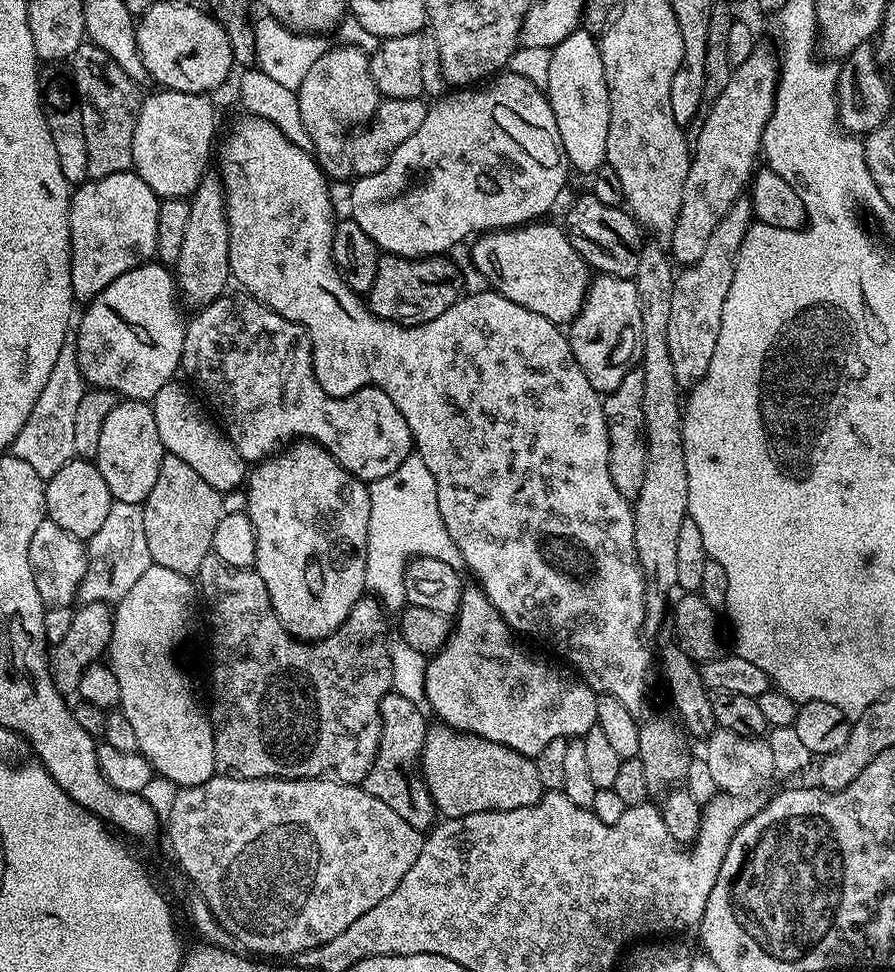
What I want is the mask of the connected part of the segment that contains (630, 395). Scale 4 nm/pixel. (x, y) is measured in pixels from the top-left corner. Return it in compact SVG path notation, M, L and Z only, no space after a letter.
M633 370L626 374L622 386L618 390L609 392L603 397L604 415L608 418L608 441L610 442L610 478L614 478L614 487L622 498L630 502L636 501L638 494L642 494L642 481L646 478L646 450L644 443L644 414L642 412L642 392L644 390L643 371Z

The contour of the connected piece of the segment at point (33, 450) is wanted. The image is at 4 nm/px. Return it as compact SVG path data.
M66 342L58 354L58 362L54 362L54 370L50 370L50 378L46 378L46 386L42 386L42 394L38 394L38 402L34 402L34 410L30 410L30 418L26 418L26 426L22 426L10 446L11 455L30 462L45 482L76 456L74 421L85 391L86 381L76 361L75 343Z

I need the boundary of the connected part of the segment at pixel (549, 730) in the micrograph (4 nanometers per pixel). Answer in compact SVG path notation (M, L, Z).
M479 586L465 587L460 599L460 610L454 616L454 631L444 648L427 661L428 669L425 670L426 704L436 711L440 719L437 721L533 758L546 750L550 742L583 738L591 728L597 727L598 696L591 686L575 675L567 676L554 665L539 660L523 642Z

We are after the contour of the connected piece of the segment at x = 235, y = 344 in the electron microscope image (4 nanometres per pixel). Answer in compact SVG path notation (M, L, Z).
M222 295L199 309L193 320L191 317L184 330L180 368L204 391L203 399L212 403L211 411L218 420L220 415L223 431L244 461L259 462L273 455L285 442L303 438L322 444L359 480L371 482L386 478L386 474L394 474L404 459L413 455L414 445L406 418L402 418L388 395L381 388L374 387L360 388L353 396L326 394L314 374L312 340L308 331L298 322L282 318L282 314L270 310L252 296L239 295Z

